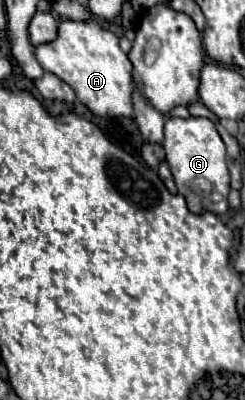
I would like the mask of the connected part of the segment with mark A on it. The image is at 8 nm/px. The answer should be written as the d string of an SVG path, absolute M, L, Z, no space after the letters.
M61 19L57 25L57 37L49 43L35 45L35 57L45 71L51 71L63 79L75 91L77 99L95 115L133 117L131 61L121 51L117 35L103 29L95 19Z

